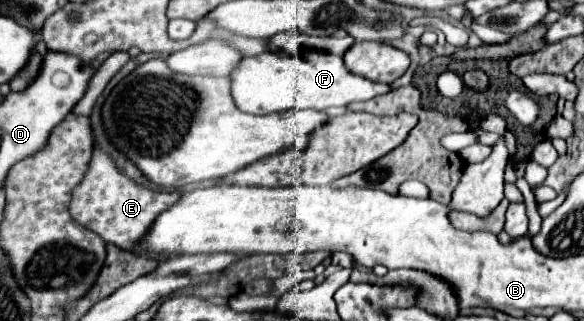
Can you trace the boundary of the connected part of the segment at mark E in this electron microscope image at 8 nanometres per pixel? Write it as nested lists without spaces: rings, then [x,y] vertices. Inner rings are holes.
[[[98,145],[92,149],[92,159],[88,163],[88,171],[74,187],[70,207],[72,217],[82,227],[98,233],[106,243],[114,243],[122,249],[130,249],[138,253],[138,243],[144,239],[148,229],[152,227],[156,215],[172,207],[180,199],[180,193],[164,193],[164,191],[152,191],[144,185],[138,185],[130,177],[126,177],[114,163],[114,159],[104,153]]]

